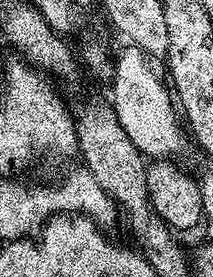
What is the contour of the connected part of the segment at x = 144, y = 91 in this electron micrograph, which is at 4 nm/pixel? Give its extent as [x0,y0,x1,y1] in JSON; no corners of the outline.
[110,47,186,159]

